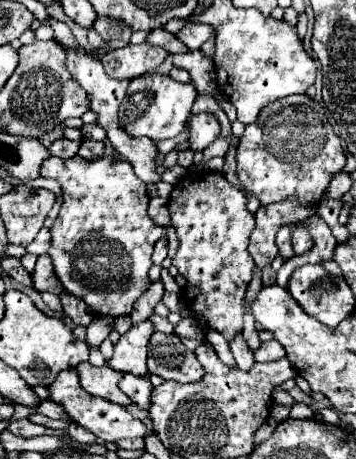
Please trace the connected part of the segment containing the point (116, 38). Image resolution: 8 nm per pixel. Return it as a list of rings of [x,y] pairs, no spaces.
[[[97,17],[93,29],[105,39],[105,47],[91,51],[91,57],[99,57],[99,59],[105,57],[113,49],[129,45],[129,39],[131,39],[131,33],[133,33],[131,27],[123,25],[123,21],[111,21],[107,17]]]

